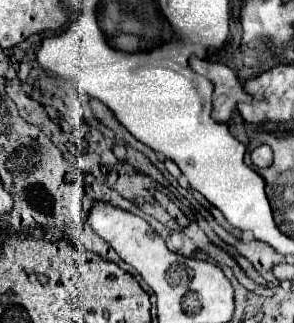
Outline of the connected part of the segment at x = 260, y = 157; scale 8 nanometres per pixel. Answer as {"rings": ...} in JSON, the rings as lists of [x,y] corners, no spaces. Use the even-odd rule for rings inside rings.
{"rings":[[[258,145],[252,153],[250,153],[250,157],[252,157],[252,163],[256,165],[256,167],[268,167],[270,163],[272,163],[272,149],[268,147],[268,145]]]}

